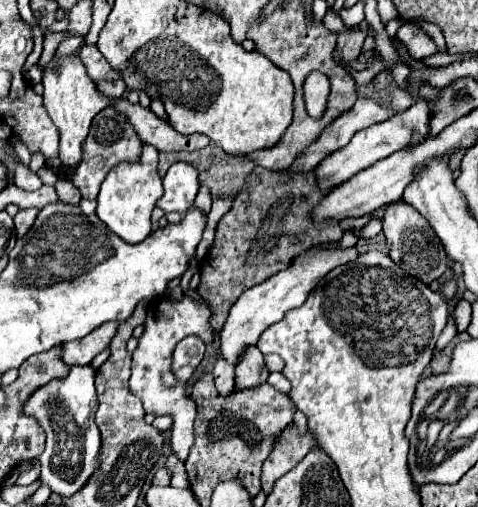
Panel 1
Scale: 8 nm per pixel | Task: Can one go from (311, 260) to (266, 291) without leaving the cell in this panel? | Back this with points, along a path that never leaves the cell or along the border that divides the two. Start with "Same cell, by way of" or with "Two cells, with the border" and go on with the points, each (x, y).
Same cell, by way of (271, 293)

